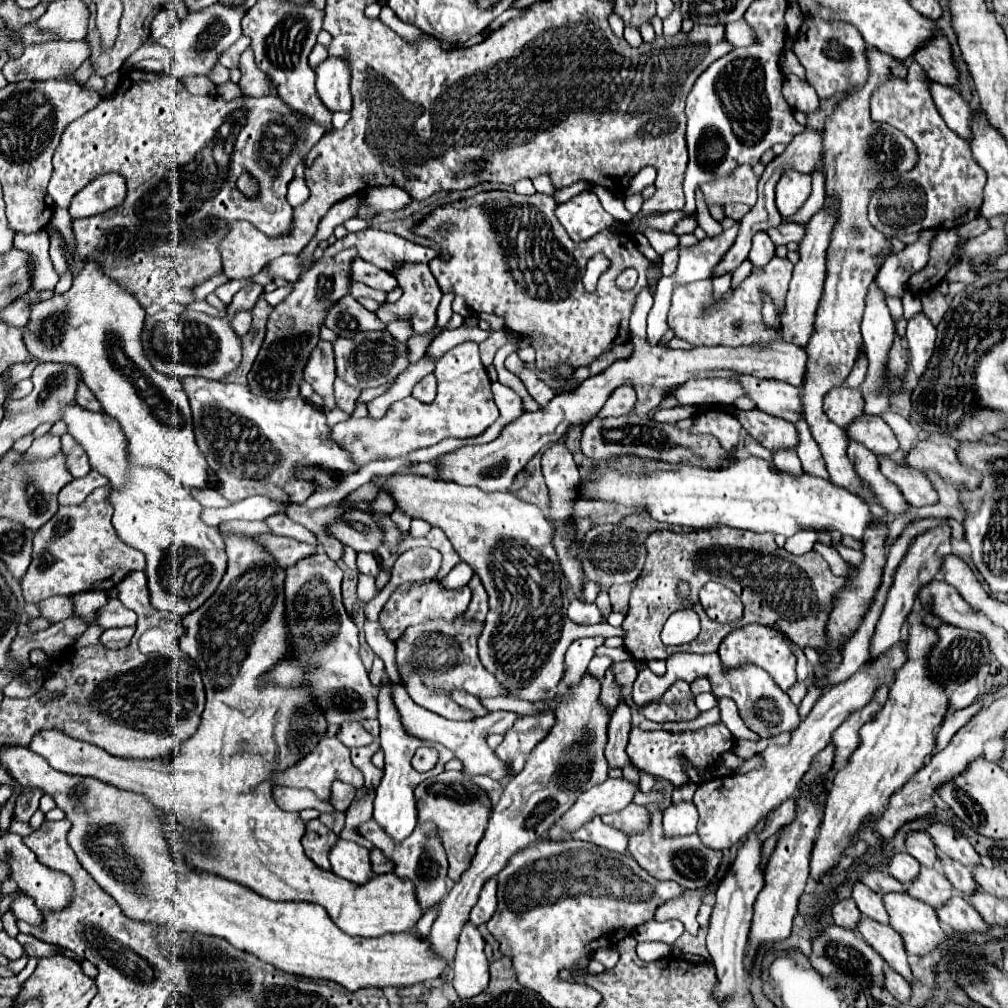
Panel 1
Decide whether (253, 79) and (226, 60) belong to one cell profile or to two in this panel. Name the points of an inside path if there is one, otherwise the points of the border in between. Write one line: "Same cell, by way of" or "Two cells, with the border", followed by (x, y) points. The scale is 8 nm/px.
Two cells, with the border (239, 69), (241, 54), (243, 54), (243, 52), (245, 52), (245, 50), (248, 47), (250, 47)

